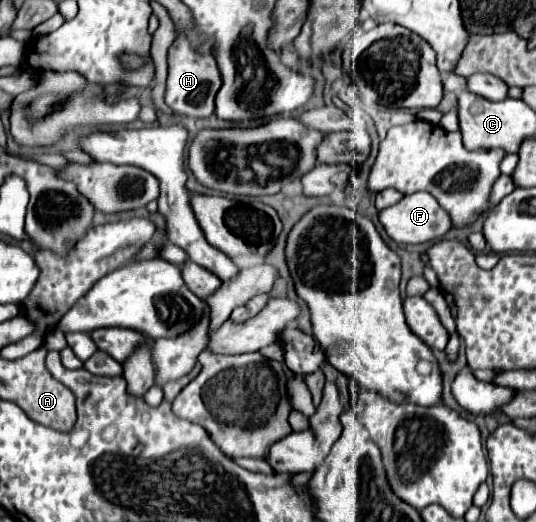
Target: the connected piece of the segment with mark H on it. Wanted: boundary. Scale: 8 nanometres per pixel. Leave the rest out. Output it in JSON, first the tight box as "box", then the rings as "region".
{"box":[166,36,222,118],"region":[[[178,36],[168,50],[168,82],[166,82],[166,104],[184,116],[208,118],[214,112],[214,96],[220,90],[222,80],[216,60],[210,54],[194,50],[188,38]]]}

